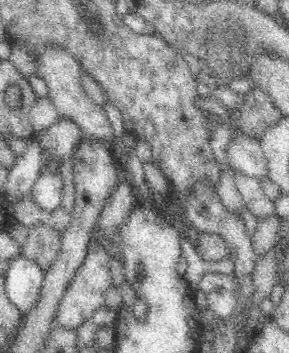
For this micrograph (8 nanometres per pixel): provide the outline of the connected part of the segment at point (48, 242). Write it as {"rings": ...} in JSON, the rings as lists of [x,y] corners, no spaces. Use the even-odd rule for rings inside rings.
{"rings":[[[42,222],[28,228],[22,253],[35,260],[42,270],[47,270],[56,259],[62,243],[62,232],[51,223]]]}

